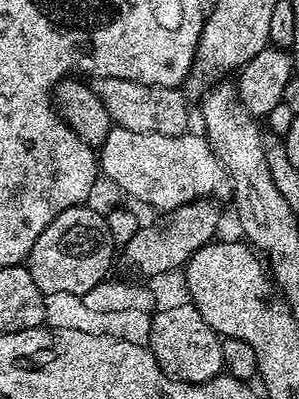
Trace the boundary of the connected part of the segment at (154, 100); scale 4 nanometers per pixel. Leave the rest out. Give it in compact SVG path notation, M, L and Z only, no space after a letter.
M117 76L97 78L90 83L93 92L103 104L105 112L109 112L115 126L125 128L129 132L149 132L161 136L177 136L188 133L187 102L189 98L182 89L173 86L154 86L141 84L133 80L121 80Z

